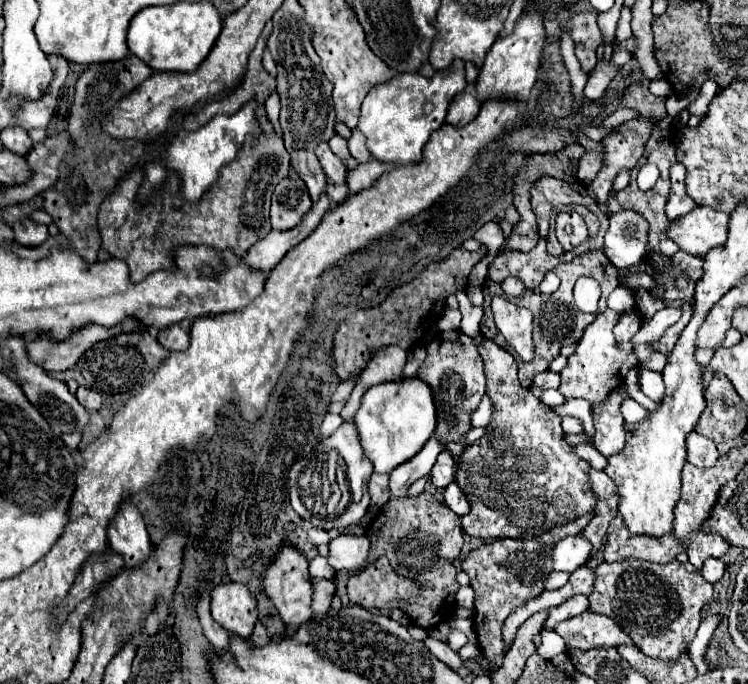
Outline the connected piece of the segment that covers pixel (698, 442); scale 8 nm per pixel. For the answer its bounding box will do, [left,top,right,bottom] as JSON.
[687,433,719,467]

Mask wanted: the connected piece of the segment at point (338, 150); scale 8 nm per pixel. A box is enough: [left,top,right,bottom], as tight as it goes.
[329,135,349,163]

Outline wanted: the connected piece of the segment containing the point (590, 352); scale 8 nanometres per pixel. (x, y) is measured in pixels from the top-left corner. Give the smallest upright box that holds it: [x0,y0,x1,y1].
[559,309,638,405]

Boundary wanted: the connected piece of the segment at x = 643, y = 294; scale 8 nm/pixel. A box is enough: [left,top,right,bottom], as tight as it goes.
[635,289,665,319]

